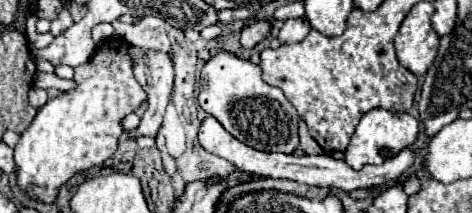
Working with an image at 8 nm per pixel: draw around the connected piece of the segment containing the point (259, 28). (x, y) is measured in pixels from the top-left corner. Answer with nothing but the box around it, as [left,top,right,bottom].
[239,20,269,48]

